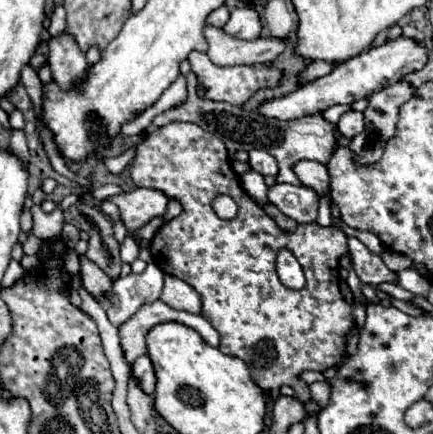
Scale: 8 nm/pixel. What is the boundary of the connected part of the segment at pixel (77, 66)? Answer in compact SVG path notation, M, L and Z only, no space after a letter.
M59 34L49 40L49 58L47 58L55 82L63 88L69 90L73 88L83 76L87 68L85 52L79 50L75 38Z

